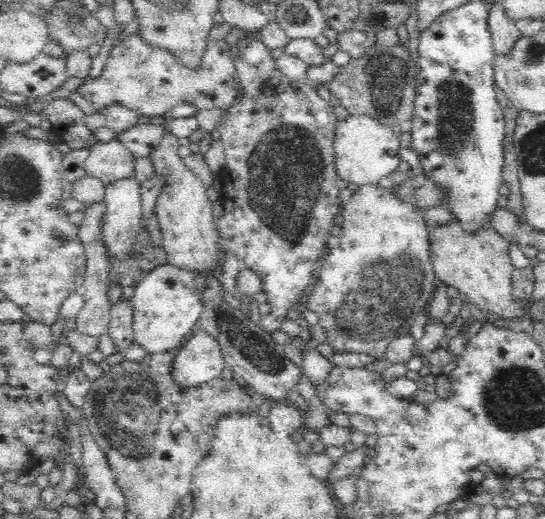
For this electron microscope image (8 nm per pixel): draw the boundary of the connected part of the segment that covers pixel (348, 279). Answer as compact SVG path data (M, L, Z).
M377 183L359 186L341 207L340 214L343 217L340 245L322 257L316 283L301 303L317 313L319 325L327 335L326 343L335 353L367 353L382 359L391 339L411 335L416 315L437 290L439 281L430 255L430 230L422 209L399 197L392 188Z

